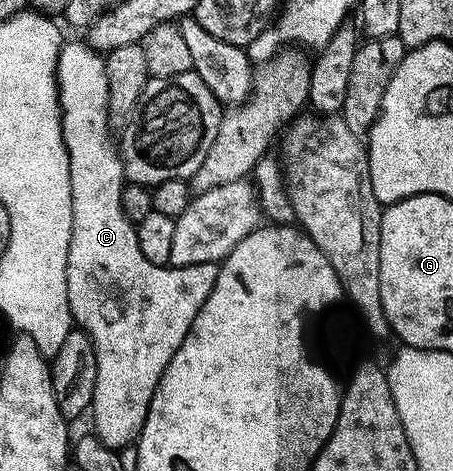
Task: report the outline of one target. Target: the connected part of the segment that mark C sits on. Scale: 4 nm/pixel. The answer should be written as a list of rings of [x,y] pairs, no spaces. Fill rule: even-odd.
[[[86,42],[80,44],[65,43],[58,54],[56,63],[56,86],[60,89],[60,121],[62,122],[62,136],[64,145],[68,151],[68,161],[70,162],[70,194],[72,195],[72,233],[70,234],[70,250],[66,254],[66,298],[70,302],[72,319],[75,327],[79,331],[85,332],[94,346],[94,354],[98,362],[98,382],[94,382],[94,398],[90,409],[92,416],[91,431],[106,446],[117,450],[127,449],[135,445],[139,440],[141,432],[144,431],[146,414],[152,408],[152,399],[154,390],[159,386],[162,374],[170,366],[170,362],[176,359],[178,346],[184,344],[186,334],[192,328],[194,318],[198,318],[198,310],[210,298],[210,290],[216,281],[218,271],[216,264],[199,264],[198,266],[182,266],[174,268],[171,266],[161,266],[154,262],[146,262],[142,258],[142,250],[138,250],[138,234],[131,220],[124,215],[124,210],[120,206],[120,189],[125,183],[124,163],[120,157],[120,150],[117,141],[112,140],[114,135],[113,129],[108,122],[108,83],[106,82],[106,66],[104,65],[105,57],[96,49],[92,48]]]

